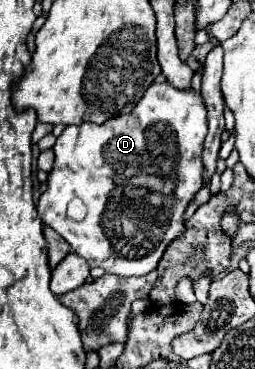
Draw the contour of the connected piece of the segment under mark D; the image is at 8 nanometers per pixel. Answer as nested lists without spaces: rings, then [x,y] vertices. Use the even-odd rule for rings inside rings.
[[[153,83],[151,87],[147,87],[143,99],[133,107],[133,111],[129,115],[119,115],[115,119],[107,119],[107,123],[103,123],[103,125],[81,123],[81,125],[65,127],[65,131],[57,137],[57,143],[53,145],[55,163],[53,163],[53,169],[49,173],[49,179],[47,179],[47,191],[39,197],[39,203],[37,203],[37,211],[39,211],[39,217],[43,219],[43,225],[49,225],[51,229],[55,229],[71,245],[71,251],[75,255],[83,257],[89,263],[90,268],[99,267],[106,273],[114,275],[145,275],[145,273],[153,271],[157,267],[163,251],[167,249],[167,245],[175,237],[181,235],[183,213],[187,209],[187,203],[195,197],[195,193],[199,191],[199,187],[203,183],[203,179],[201,179],[201,175],[203,175],[201,151],[203,151],[205,135],[207,135],[207,111],[205,111],[203,99],[195,91],[179,91],[169,83]],[[75,197],[83,199],[83,203],[87,205],[87,215],[83,221],[73,221],[67,215],[67,207]]]

